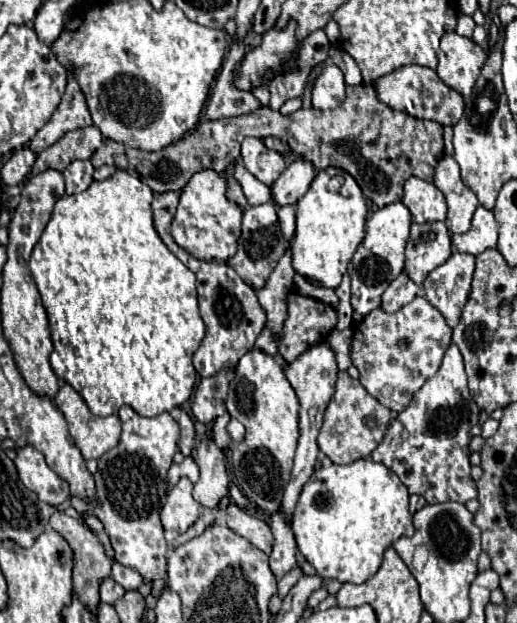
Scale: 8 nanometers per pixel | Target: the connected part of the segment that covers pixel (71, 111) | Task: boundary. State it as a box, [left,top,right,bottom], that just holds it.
[29,75,93,153]

